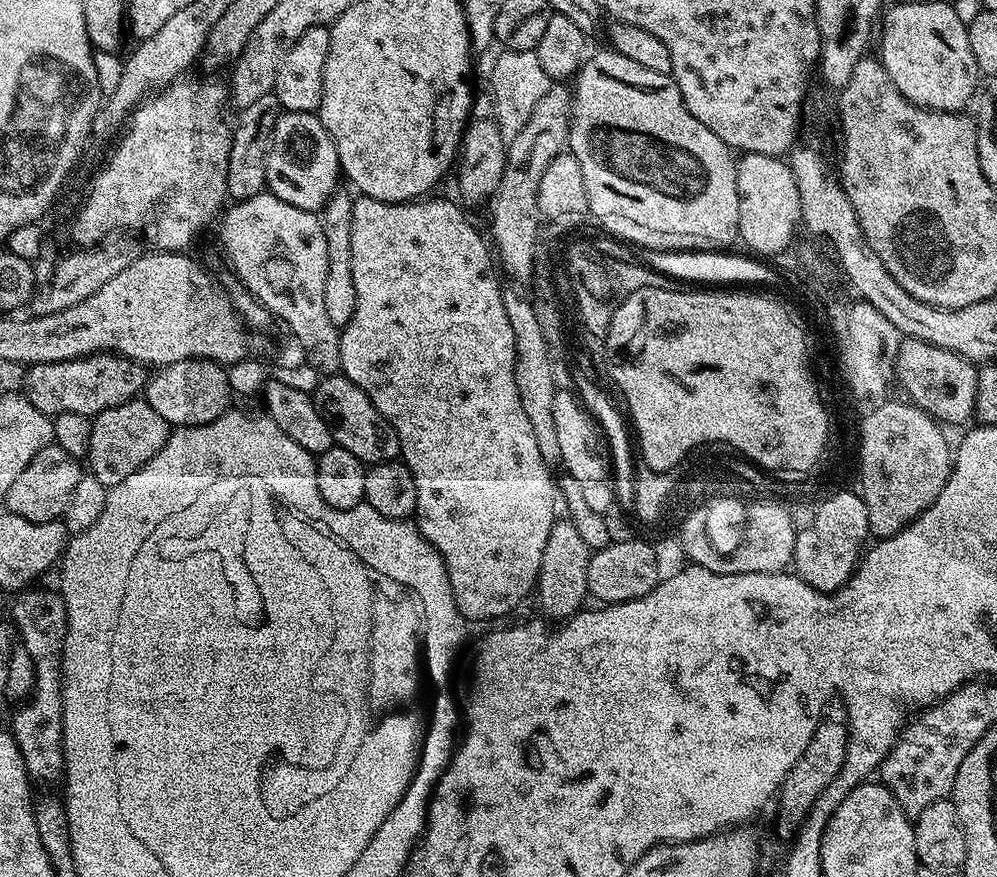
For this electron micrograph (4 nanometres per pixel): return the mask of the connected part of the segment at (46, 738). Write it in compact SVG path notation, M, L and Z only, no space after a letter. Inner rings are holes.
M29 587L21 591L12 604L11 623L18 629L22 647L36 664L36 681L28 699L12 716L10 731L25 760L25 770L33 781L57 780L64 774L64 707L60 694L60 655L68 629L66 602L59 591ZM20 627L20 628L19 628Z

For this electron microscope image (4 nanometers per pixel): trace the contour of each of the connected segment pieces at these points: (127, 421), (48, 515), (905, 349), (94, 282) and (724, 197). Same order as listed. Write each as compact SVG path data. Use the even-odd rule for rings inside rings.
M133 398L122 406L114 406L110 410L102 410L97 416L91 417L90 450L86 457L86 468L92 471L92 476L101 484L104 490L118 486L122 478L130 478L162 446L166 446L170 435L170 426L154 406L150 406L143 398Z
M55 442L48 444L34 458L30 458L30 466L18 474L14 486L2 497L2 504L9 513L20 515L32 523L50 523L59 521L67 510L76 487L80 484L81 461L74 459L66 450L62 450Z
M904 338L901 339L896 354L894 376L898 382L900 379L900 384L904 387L903 395L941 425L967 425L974 416L974 398L978 390L976 369L977 365L956 352L930 346L921 340Z
M121 230L113 232L111 236L104 237L103 241L91 246L80 246L69 256L64 256L56 264L56 270L48 280L48 285L41 287L33 295L30 301L30 312L33 316L45 316L54 314L58 310L70 310L70 306L78 306L78 302L86 302L90 294L102 290L114 274L119 274L121 270L126 270L130 262L134 262L139 256L143 256L146 248L139 239L135 240L135 235Z
M605 50L587 57L580 65L580 71L574 77L572 92L572 121L568 127L568 143L574 158L578 158L578 166L582 166L582 178L586 178L586 194L588 195L588 212L596 216L609 216L612 220L629 220L636 228L644 232L653 232L656 236L665 236L671 247L676 250L695 250L697 252L715 252L731 249L740 235L738 226L738 182L736 181L737 161L733 149L724 144L722 138L707 129L702 122L690 114L682 94L671 76L658 74L655 70L646 70L646 66L638 66L634 58L626 58L622 54Z

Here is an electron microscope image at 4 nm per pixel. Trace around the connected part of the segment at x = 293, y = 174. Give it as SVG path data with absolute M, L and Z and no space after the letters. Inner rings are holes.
M281 111L268 143L266 158L266 188L272 195L298 206L298 210L319 213L342 180L338 150L314 112Z

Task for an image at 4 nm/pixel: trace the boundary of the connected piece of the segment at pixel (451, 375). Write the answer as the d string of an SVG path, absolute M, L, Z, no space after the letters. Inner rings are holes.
M369 196L355 197L354 226L350 226L350 266L354 270L356 301L354 318L339 333L340 340L338 336L339 371L346 378L350 378L354 386L363 390L366 398L374 402L378 414L382 414L382 418L386 418L386 422L390 422L390 426L398 434L400 456L410 474L414 474L418 490L414 524L428 543L434 546L434 550L440 553L458 610L468 622L496 620L499 616L514 611L528 595L533 595L536 579L540 576L542 550L546 550L546 538L550 538L550 530L558 519L558 484L554 476L552 480L553 469L538 451L534 430L518 398L518 386L514 386L514 330L510 327L510 318L506 318L502 283L500 284L499 278L496 277L497 269L494 267L494 256L490 251L489 241L485 237L485 241L480 237L479 230L468 221L467 214L463 212L465 209L455 199L432 199L421 198L406 204L391 204Z

